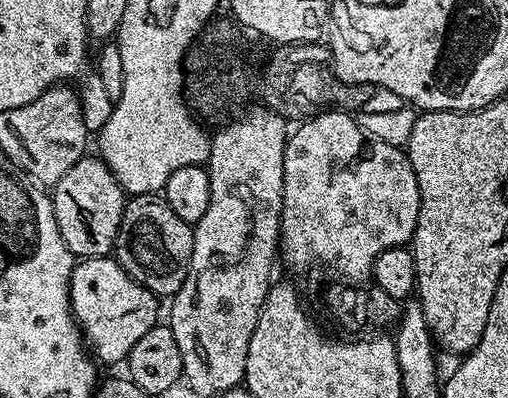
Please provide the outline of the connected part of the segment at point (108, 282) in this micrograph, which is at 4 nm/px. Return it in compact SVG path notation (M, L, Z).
M114 257L80 258L71 270L71 311L83 333L84 344L100 364L122 364L126 360L133 345L160 322L159 303L160 296L133 281Z

